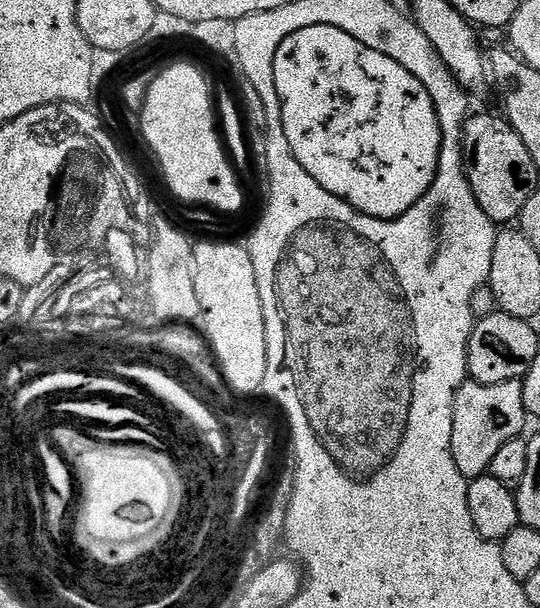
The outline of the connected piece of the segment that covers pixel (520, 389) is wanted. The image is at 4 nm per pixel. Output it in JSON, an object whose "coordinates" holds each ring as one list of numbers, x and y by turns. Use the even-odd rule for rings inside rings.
{"coordinates":[[471,378,465,380,454,398,454,466,458,466,461,474,469,478,485,475,498,449,520,434,524,415,524,385,521,381,479,384]]}

